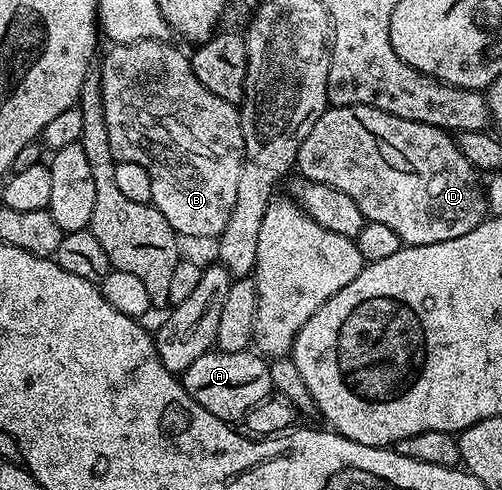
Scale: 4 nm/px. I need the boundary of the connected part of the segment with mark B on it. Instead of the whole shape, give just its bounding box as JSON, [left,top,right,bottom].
[103,40,243,240]

